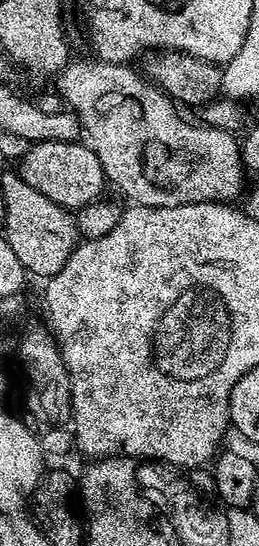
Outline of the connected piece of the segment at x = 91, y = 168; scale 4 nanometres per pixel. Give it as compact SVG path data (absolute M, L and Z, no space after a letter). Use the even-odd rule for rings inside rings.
M83 141L75 142L33 142L29 145L28 151L18 159L18 173L22 180L26 180L26 184L30 184L30 188L34 188L38 192L42 192L42 196L46 196L50 200L54 200L54 204L63 206L69 212L81 210L82 207L90 205L91 202L101 201L100 194L106 187L106 179L102 172L102 164L98 164L98 156L94 156L94 152Z

